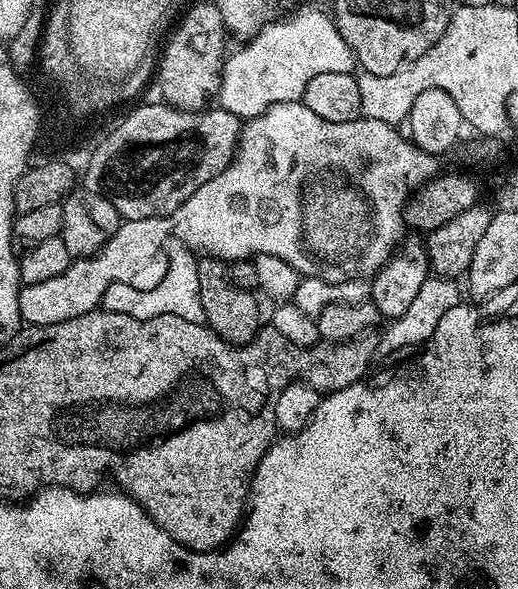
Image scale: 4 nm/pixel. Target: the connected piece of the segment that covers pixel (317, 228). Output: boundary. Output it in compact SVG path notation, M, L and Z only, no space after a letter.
M302 102L274 104L272 108L265 109L259 116L250 117L242 125L239 134L239 146L235 150L234 158L231 159L231 165L221 174L209 178L209 182L205 182L205 186L201 186L196 192L189 194L189 198L185 198L183 205L176 212L172 212L169 219L158 216L157 218L145 218L144 220L123 220L119 225L117 234L113 234L113 238L109 238L109 242L105 242L105 246L96 256L84 256L72 259L71 265L64 272L57 274L53 278L45 278L45 282L23 284L19 289L19 319L27 326L33 324L37 326L49 326L50 324L65 322L78 316L84 316L87 312L96 311L103 303L105 290L109 290L109 286L113 282L135 284L138 281L139 271L154 258L155 251L166 242L171 228L175 231L175 236L179 239L176 241L180 245L186 246L196 253L213 256L216 260L224 262L250 260L257 256L273 254L277 258L285 258L285 262L289 262L289 266L293 266L293 270L297 270L300 277L303 278L316 276L318 280L324 280L330 284L350 284L362 281L364 278L374 277L375 273L380 272L383 269L383 265L395 255L401 241L404 239L405 221L403 210L407 207L407 201L424 184L435 179L441 172L438 164L440 161L435 154L426 153L425 150L419 148L404 133L403 137L399 131L400 129L394 124L386 124L380 120L369 120L366 118L360 118L353 122L329 122L325 118L321 118L320 115L315 114L309 106Z

